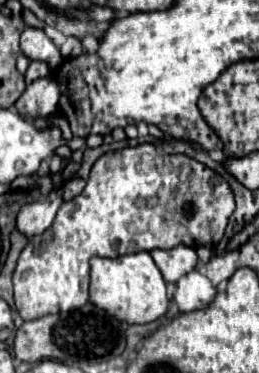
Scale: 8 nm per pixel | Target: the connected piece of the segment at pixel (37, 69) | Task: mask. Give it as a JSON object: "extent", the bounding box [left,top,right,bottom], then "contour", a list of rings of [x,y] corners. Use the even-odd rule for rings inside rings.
{"extent":[25,60,51,84],"contour":[[[33,60],[31,66],[29,66],[29,70],[25,72],[25,80],[27,80],[27,84],[31,84],[33,80],[37,80],[37,78],[45,78],[45,76],[49,76],[49,74],[51,74],[51,68],[49,68],[47,62]]]}

